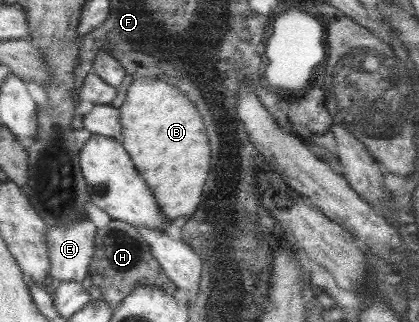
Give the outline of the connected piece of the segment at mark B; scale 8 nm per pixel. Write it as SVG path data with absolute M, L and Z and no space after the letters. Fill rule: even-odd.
M139 77L126 88L125 99L118 108L119 140L141 179L150 188L159 213L167 223L175 219L187 220L195 211L207 179L210 160L210 147L198 111L181 91L171 92L171 87L172 85L166 81L163 83L163 81Z

